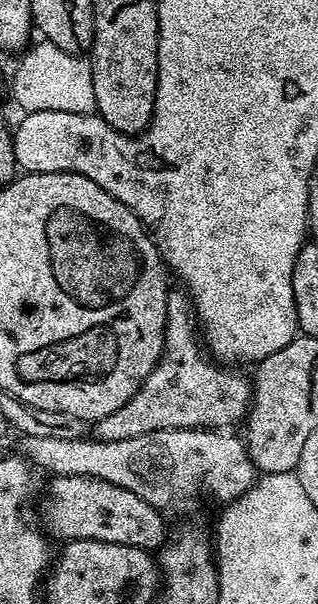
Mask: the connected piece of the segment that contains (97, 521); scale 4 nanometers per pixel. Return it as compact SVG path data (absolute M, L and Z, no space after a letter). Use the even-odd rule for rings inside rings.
M83 475L54 476L49 485L49 494L41 505L44 528L62 542L79 539L95 539L103 543L119 543L139 547L146 551L160 550L167 540L162 510L151 507L139 495L107 483L103 479Z

